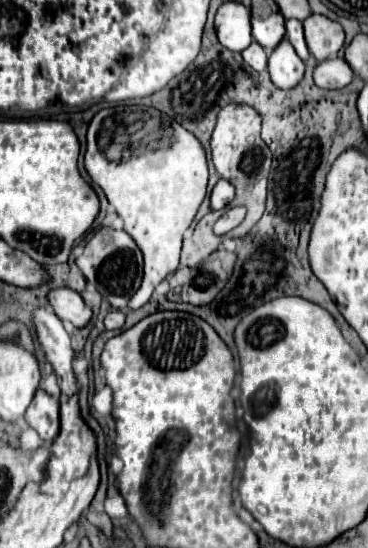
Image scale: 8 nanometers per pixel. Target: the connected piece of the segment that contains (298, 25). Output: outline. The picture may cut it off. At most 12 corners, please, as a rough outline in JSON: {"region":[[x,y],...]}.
{"region":[[286,21],[286,39],[302,61],[308,61],[310,53],[304,43],[302,21]]}

